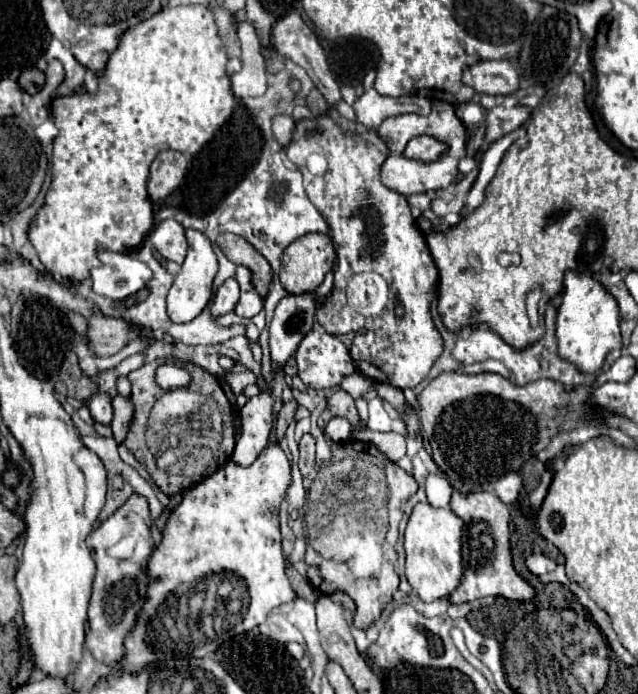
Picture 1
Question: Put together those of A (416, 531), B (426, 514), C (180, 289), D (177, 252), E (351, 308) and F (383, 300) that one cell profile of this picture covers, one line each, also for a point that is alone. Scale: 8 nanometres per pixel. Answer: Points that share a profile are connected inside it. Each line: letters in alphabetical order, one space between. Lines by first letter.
A B
C
D
E F

